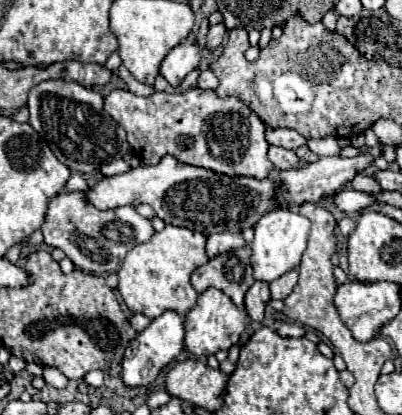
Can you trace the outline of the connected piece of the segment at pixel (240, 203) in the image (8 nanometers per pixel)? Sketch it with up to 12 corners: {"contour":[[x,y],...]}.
{"contour":[[174,156],[104,178],[98,210],[148,204],[166,224],[240,232],[274,178],[230,178]]}

